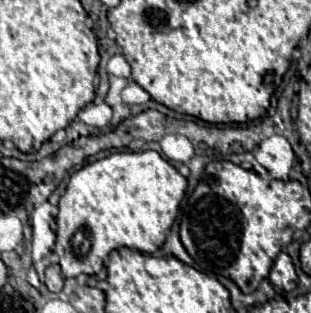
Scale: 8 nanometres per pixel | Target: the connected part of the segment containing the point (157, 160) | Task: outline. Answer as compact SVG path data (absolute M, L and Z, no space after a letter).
M125 151L113 153L105 159L89 163L75 171L67 183L67 193L59 199L59 213L57 213L57 247L55 253L59 257L63 277L77 277L77 275L97 275L113 249L119 247L135 247L143 253L155 253L165 243L167 231L175 221L179 203L185 195L187 179L169 165L157 151Z

